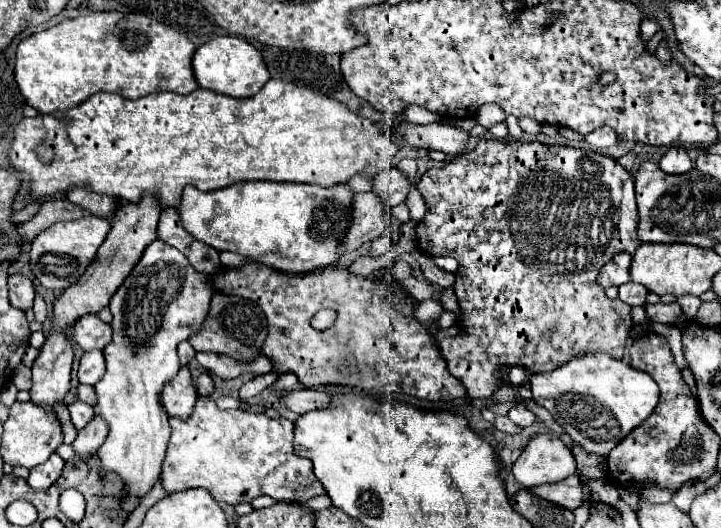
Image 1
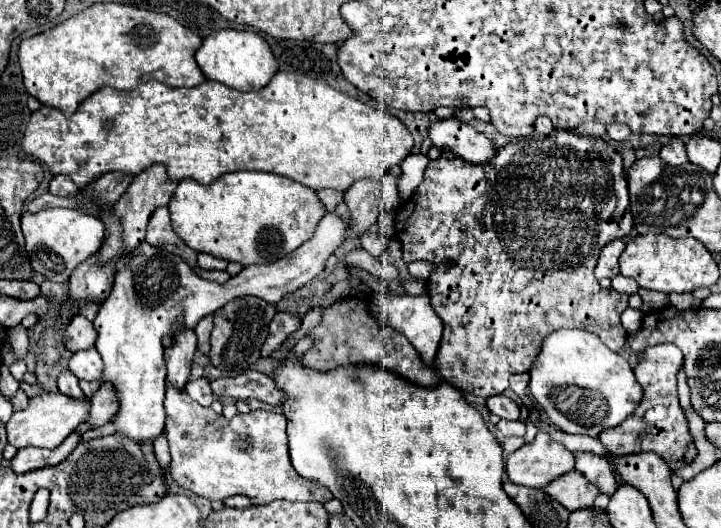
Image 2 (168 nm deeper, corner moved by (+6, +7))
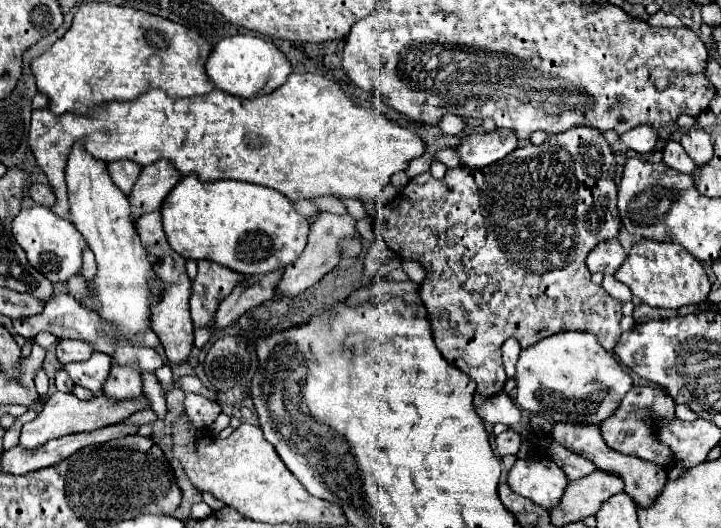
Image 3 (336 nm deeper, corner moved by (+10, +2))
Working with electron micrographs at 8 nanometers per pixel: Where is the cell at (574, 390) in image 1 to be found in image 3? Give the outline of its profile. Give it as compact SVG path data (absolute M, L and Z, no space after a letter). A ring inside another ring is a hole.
M564 331L522 349L520 359L516 363L516 389L518 405L530 413L546 417L550 423L600 425L612 415L612 411L620 407L620 401L632 389L632 377L622 369L614 355L600 345L596 335Z

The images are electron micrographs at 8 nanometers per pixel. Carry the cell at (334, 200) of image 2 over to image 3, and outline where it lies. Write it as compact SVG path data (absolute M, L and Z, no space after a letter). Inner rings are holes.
M300 199L300 201L296 201L296 209L298 209L302 215L306 215L306 217L312 217L312 215L318 215L318 213L320 213L320 209L318 209L310 199Z

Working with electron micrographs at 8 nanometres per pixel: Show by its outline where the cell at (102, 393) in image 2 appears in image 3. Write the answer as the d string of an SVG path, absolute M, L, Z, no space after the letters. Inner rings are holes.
M114 367L102 387L102 395L110 401L130 401L142 395L142 379L132 367Z

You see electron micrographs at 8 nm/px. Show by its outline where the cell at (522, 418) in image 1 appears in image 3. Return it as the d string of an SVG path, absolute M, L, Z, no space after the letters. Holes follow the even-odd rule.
M500 391L492 397L488 397L476 413L488 421L488 423L504 423L506 427L514 427L520 421L520 409L514 405L514 401L508 397L506 391Z

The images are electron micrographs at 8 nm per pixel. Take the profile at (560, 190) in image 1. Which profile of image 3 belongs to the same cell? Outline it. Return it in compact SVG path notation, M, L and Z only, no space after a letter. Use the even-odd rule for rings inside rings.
M574 127L572 131L548 137L542 145L528 143L526 147L518 147L510 155L506 155L500 163L488 165L480 171L468 171L466 167L456 167L456 169L448 169L444 179L434 179L430 173L416 175L414 179L410 179L410 183L398 193L398 197L392 203L384 205L378 211L374 229L384 239L384 243L400 259L418 261L426 269L426 279L420 285L420 297L428 309L430 325L434 331L434 341L436 341L438 351L442 353L442 357L450 365L454 365L456 369L466 373L472 381L476 381L476 385L478 385L476 391L482 397L492 397L498 391L502 391L506 385L506 373L504 373L504 363L502 363L502 345L508 337L518 339L520 347L528 347L528 345L532 345L548 335L554 335L554 333L588 331L588 333L596 335L600 339L602 347L610 353L612 353L614 345L618 343L618 339L622 335L622 329L620 329L622 303L612 299L602 287L594 285L590 281L590 271L586 267L586 257L592 251L592 247L596 247L598 243L602 243L606 239L618 237L620 227L622 227L620 217L618 217L618 207L616 207L614 171L616 171L616 159L610 151L610 145L604 141L602 133L596 129L588 129L588 127Z

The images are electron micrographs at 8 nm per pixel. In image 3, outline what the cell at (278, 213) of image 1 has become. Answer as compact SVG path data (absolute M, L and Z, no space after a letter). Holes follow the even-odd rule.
M196 175L182 177L180 183L170 191L162 205L162 225L168 237L170 247L186 259L208 259L224 267L230 267L236 273L270 273L284 269L294 263L306 247L310 221L308 217L296 211L294 201L288 201L286 195L264 185L254 185L246 181L200 181Z

